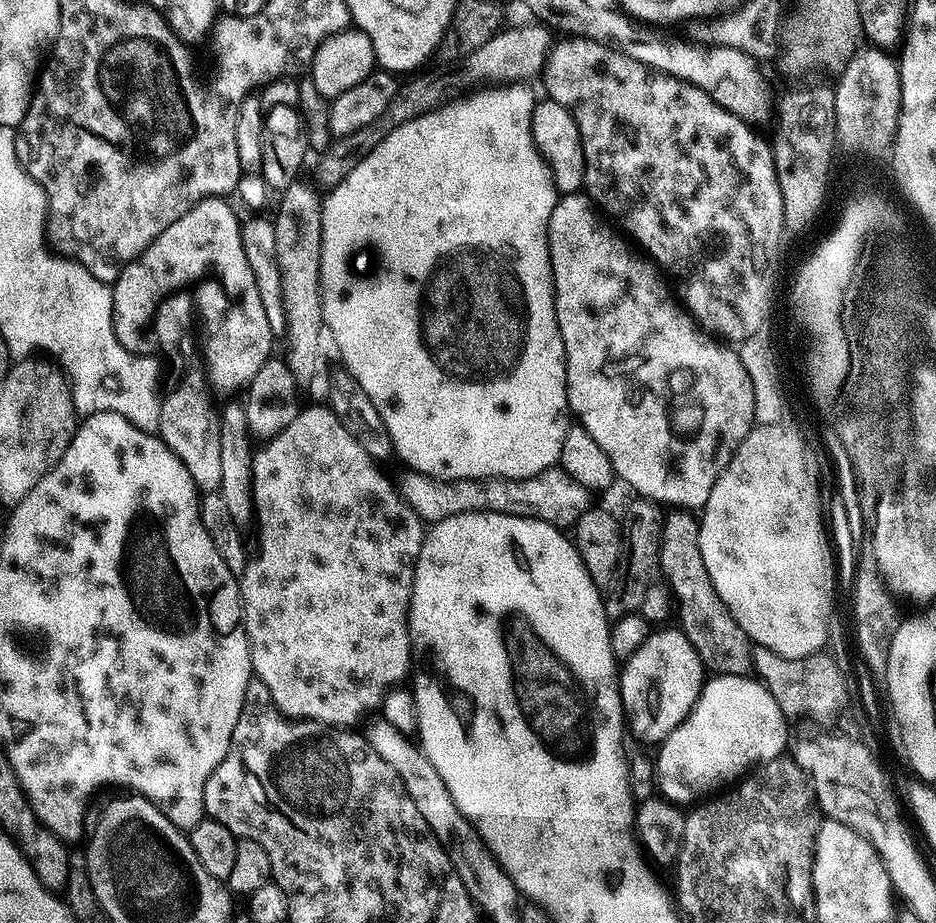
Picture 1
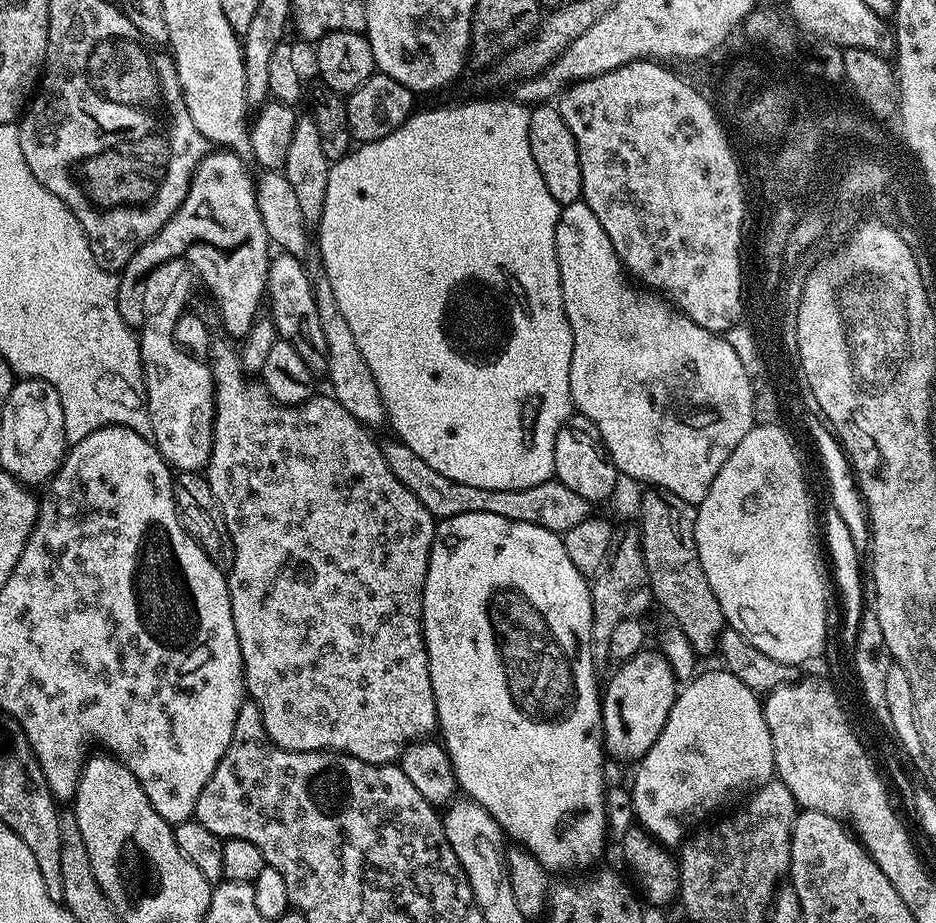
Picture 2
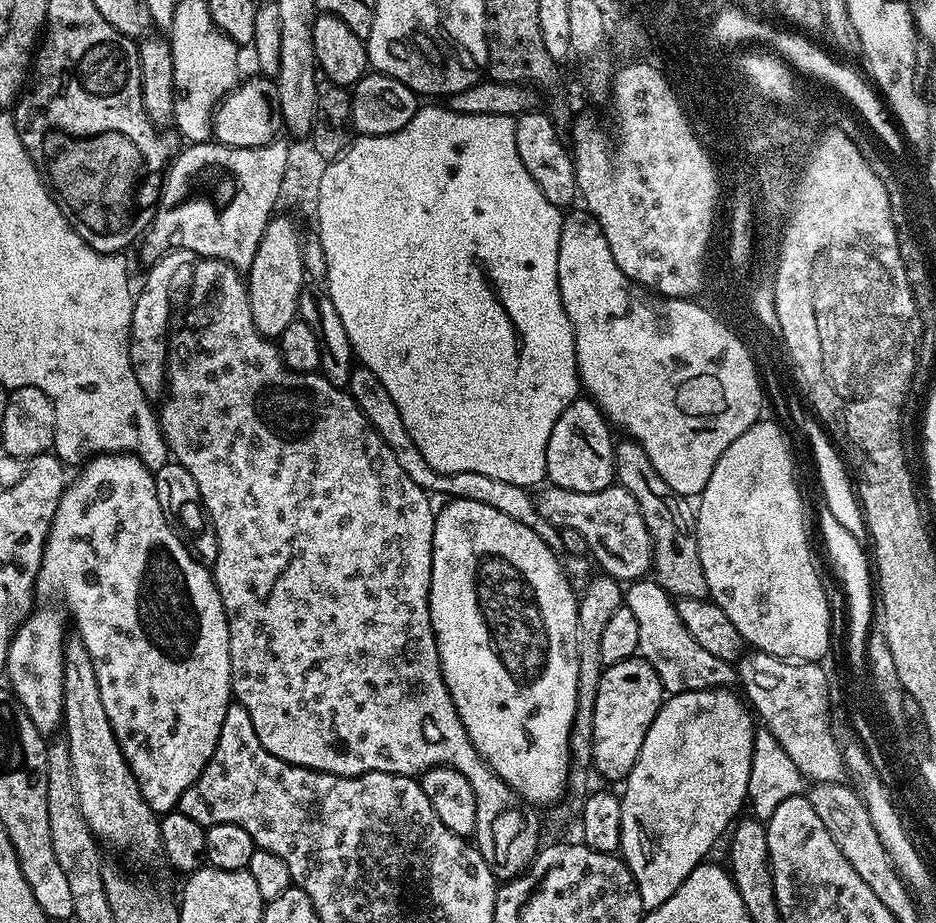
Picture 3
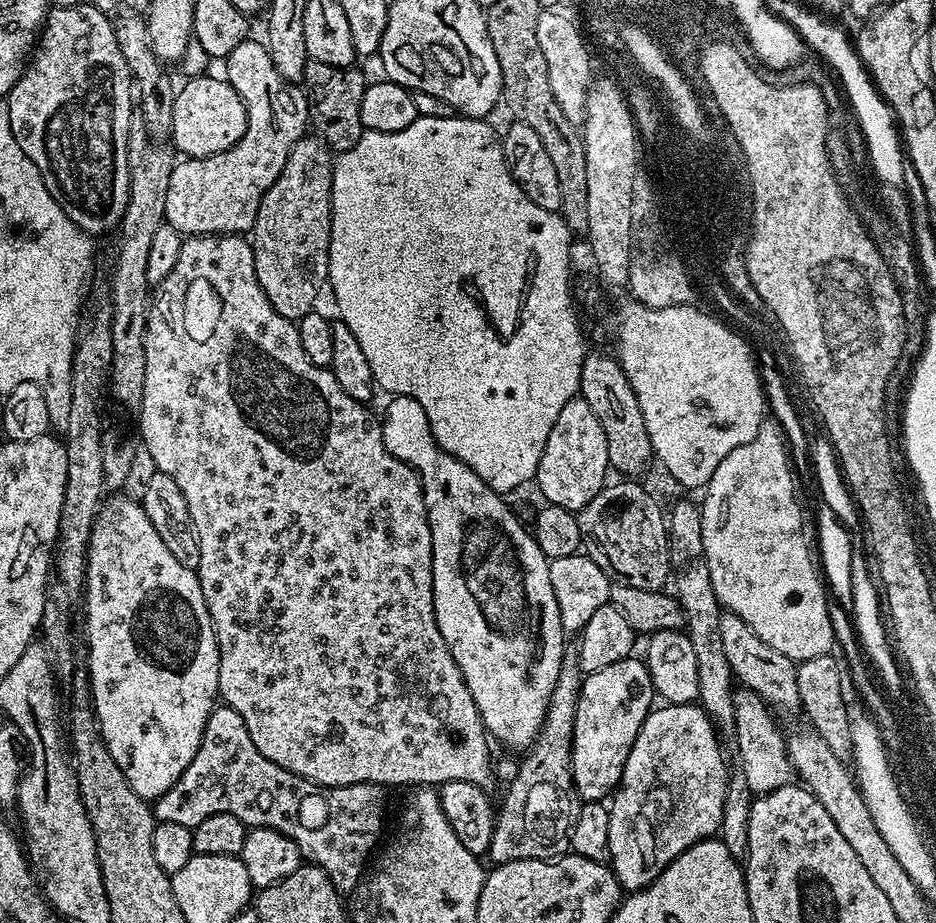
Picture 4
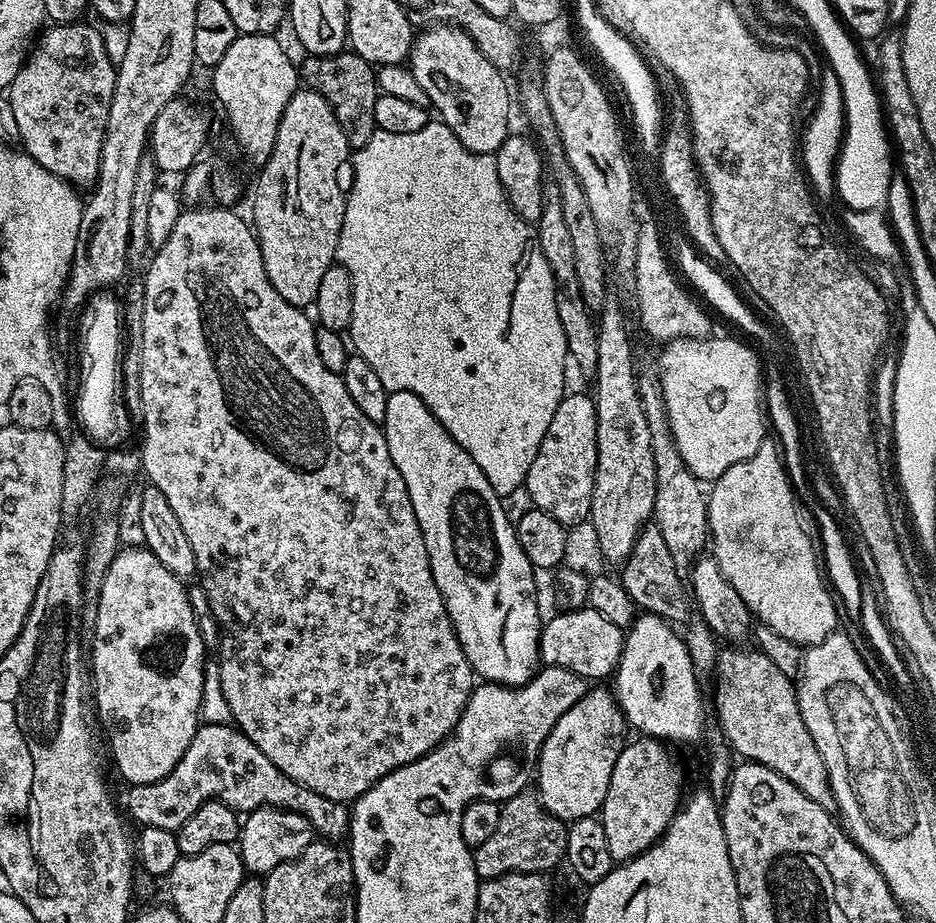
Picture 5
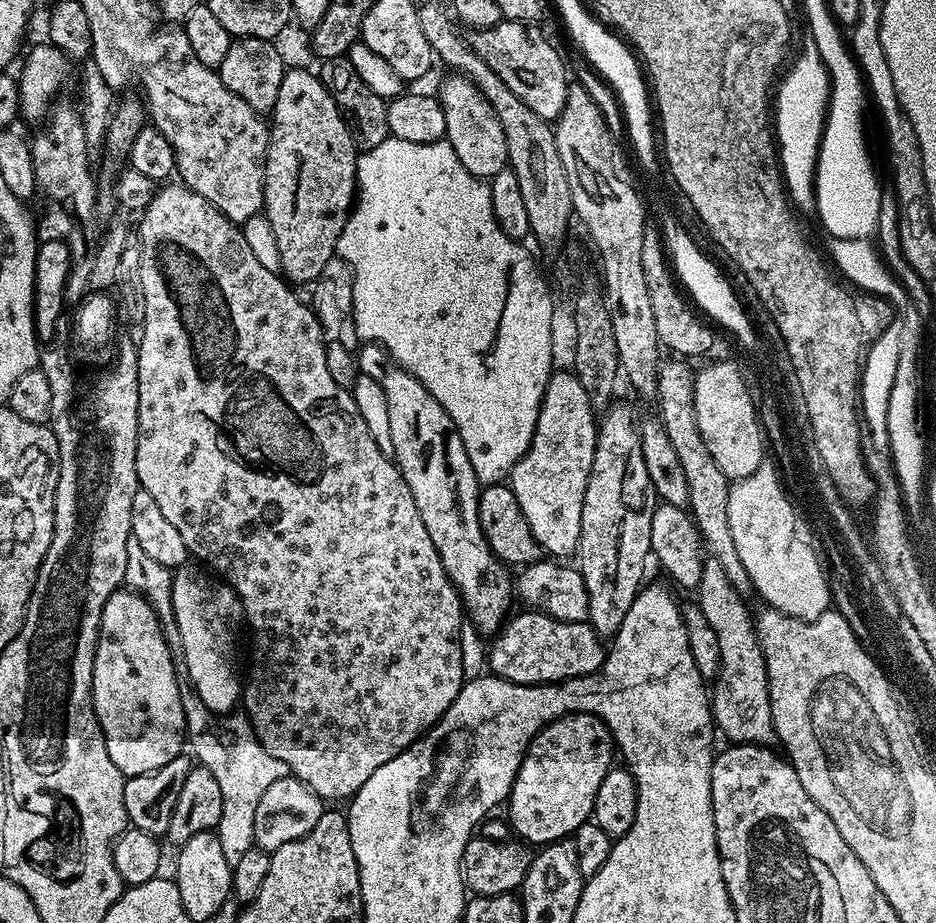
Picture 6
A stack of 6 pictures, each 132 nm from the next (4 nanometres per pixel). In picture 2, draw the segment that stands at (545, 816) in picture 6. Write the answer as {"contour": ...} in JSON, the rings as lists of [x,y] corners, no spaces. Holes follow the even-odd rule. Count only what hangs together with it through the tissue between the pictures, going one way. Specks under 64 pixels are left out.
{"contour":[[[645,650],[615,669],[612,681],[602,688],[600,724],[604,728],[604,750],[609,757],[635,765],[662,734],[676,701],[678,681],[670,662],[659,650]]]}

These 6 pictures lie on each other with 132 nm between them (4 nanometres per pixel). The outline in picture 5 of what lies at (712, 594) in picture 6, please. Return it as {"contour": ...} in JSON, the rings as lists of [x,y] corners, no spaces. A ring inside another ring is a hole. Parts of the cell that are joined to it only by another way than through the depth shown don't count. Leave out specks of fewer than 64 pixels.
{"contour":[[[748,646],[725,647],[728,649],[716,657],[716,716],[729,749],[745,761],[782,774],[818,806],[835,809],[826,762],[822,762],[822,754],[818,754],[818,746],[814,746],[814,738],[802,720],[793,677],[778,670],[759,647],[744,647]]]}

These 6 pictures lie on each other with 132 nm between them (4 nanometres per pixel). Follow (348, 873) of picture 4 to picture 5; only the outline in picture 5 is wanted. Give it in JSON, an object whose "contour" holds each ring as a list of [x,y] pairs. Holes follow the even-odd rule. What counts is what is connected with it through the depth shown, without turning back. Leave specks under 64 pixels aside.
{"contour":[[[201,723],[196,729],[186,754],[158,782],[133,784],[127,789],[127,815],[137,820],[140,828],[158,826],[158,830],[170,830],[183,826],[186,818],[211,800],[230,806],[238,814],[253,812],[256,808],[284,808],[287,812],[297,812],[310,822],[313,833],[329,842],[340,842],[350,832],[350,808],[347,803],[322,798],[306,786],[294,782],[246,734],[232,724]]]}

